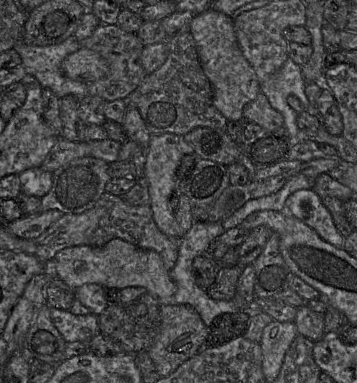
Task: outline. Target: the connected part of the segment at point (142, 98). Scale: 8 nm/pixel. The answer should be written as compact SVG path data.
M190 31L170 36L166 61L128 96L127 105L134 105L151 135L165 133L186 135L197 127L226 129L229 122L214 106L211 83L201 66L195 40Z

